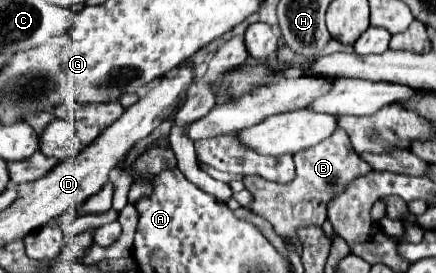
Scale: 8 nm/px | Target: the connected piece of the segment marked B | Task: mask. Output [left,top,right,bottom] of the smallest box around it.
[243,129,373,255]

